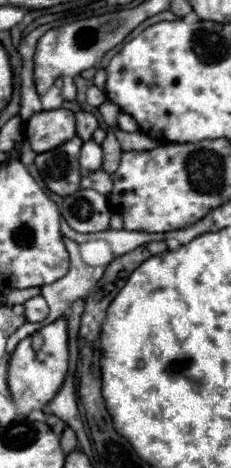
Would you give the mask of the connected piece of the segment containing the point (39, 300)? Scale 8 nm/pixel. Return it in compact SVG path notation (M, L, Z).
M42 295L32 297L24 303L24 315L28 321L44 321L48 317L48 303L44 301Z

